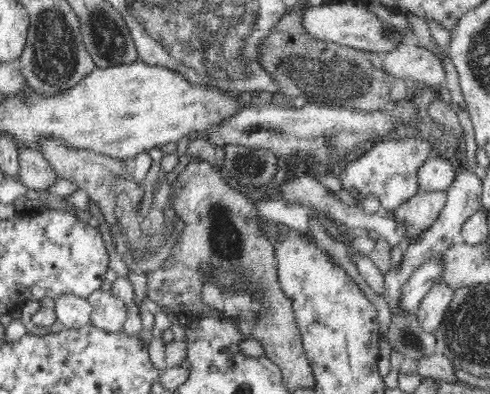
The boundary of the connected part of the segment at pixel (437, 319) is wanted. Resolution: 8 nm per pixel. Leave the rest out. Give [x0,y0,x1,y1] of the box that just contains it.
[416,282,454,333]

